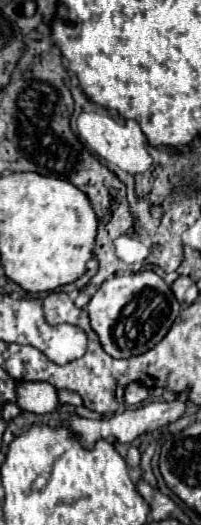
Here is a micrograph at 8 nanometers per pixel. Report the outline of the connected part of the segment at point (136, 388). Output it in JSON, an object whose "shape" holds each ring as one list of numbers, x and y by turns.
{"shape":[[131,383,125,389,125,403,127,405,143,405,149,399,149,389,141,383]]}

